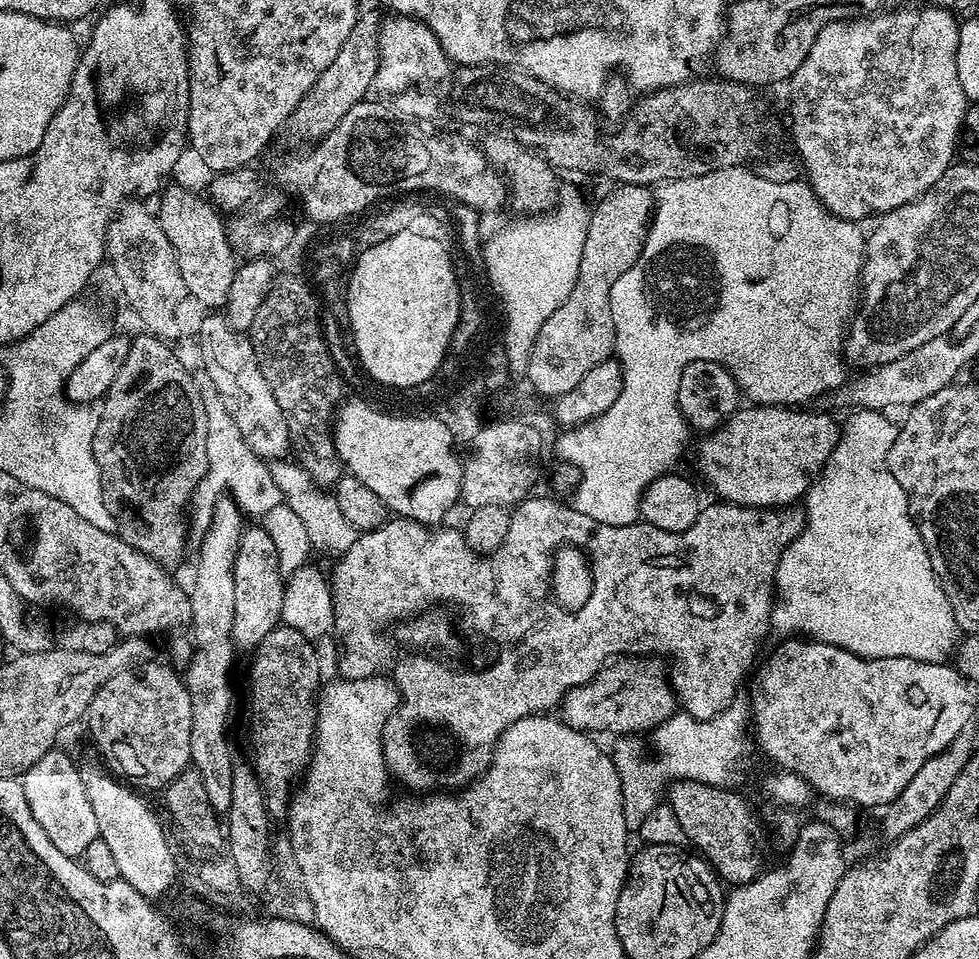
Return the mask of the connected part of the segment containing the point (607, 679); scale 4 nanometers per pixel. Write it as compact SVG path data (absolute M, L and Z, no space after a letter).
M624 662L609 663L593 680L570 689L558 705L559 719L576 732L589 733L596 730L608 730L625 737L631 737L633 734L637 734L636 732L648 734L659 728L661 724L665 724L678 708L678 701L671 683L661 673L660 677L654 669L647 668L644 664L620 663Z

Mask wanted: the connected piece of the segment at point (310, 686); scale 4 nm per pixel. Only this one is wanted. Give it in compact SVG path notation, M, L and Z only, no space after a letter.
M278 626L259 644L251 653L252 665L248 668L248 708L252 711L250 720L250 746L252 748L251 767L258 777L260 784L289 784L292 788L299 781L299 778L307 771L308 762L314 747L316 727L316 698L322 687L320 680L320 656L316 653L317 645L308 640L298 630L290 627Z

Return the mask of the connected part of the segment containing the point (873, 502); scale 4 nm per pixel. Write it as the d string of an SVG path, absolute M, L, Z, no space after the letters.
M861 408L853 411L853 416L848 421L843 421L840 440L834 446L828 463L825 464L822 475L816 483L808 489L806 501L806 519L804 529L797 534L793 544L782 554L780 564L776 567L776 592L778 593L778 612L788 619L788 624L793 628L793 633L803 634L813 640L820 640L824 644L833 644L839 648L850 650L859 656L865 656L871 660L878 658L914 658L921 662L944 662L949 659L948 651L955 649L958 644L958 629L954 610L938 582L938 578L932 569L932 563L928 557L926 546L920 537L920 531L916 528L916 521L912 518L912 512L908 509L908 496L898 486L898 478L890 474L888 469L888 451L894 442L898 431L897 425L887 420L885 413L871 408Z

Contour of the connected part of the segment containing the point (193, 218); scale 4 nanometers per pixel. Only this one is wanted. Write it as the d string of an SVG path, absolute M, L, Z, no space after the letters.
M165 187L159 197L158 219L166 238L170 238L170 246L174 246L185 293L197 299L205 309L220 310L228 303L238 259L228 245L228 232L220 221L221 213L201 193L200 196L188 188Z

